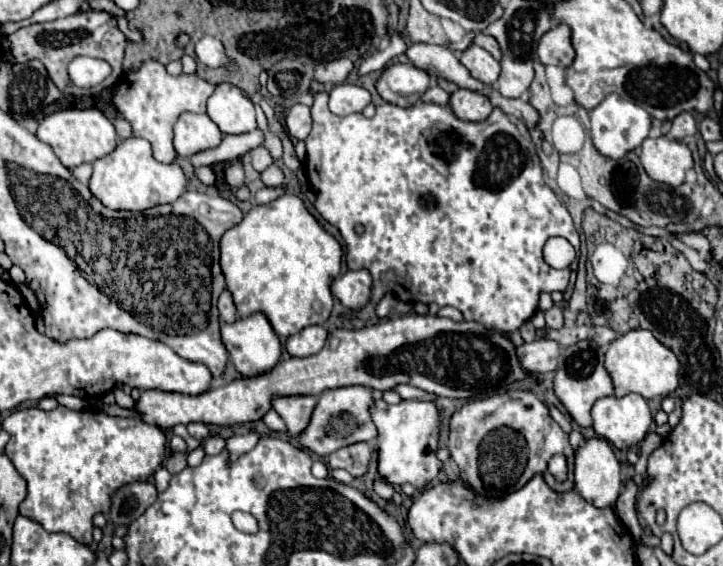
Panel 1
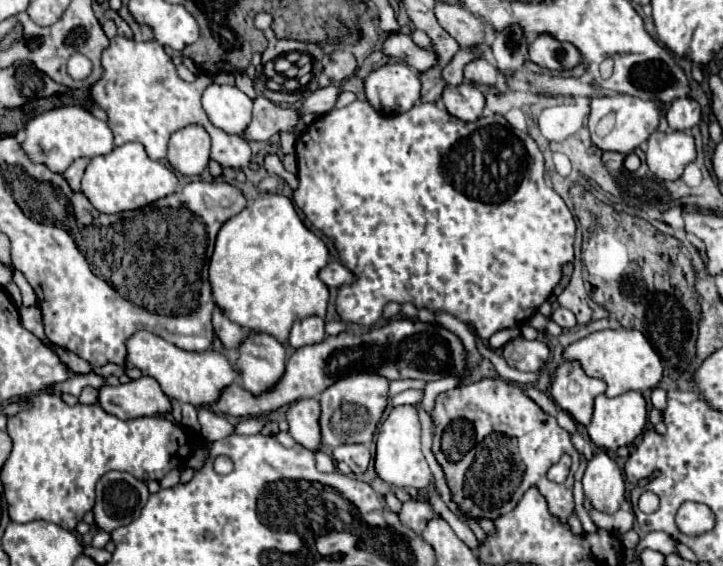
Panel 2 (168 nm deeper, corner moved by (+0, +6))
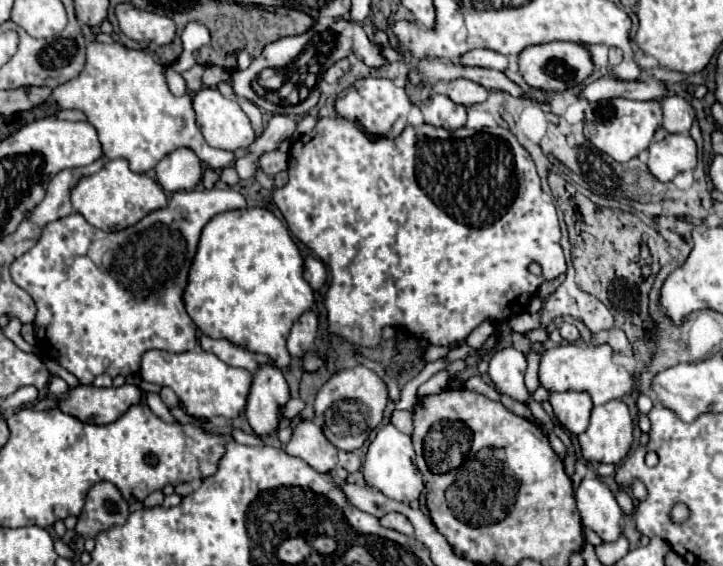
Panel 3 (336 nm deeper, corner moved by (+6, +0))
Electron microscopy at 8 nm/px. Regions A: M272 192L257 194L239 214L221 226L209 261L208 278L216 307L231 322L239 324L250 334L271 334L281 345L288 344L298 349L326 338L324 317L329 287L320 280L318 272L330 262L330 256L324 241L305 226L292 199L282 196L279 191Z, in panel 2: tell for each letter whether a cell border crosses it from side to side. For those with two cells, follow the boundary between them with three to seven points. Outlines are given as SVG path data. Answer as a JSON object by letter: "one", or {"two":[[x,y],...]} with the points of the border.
{"A":{"two":[[323,318],[318,315],[308,315],[298,319],[290,328],[287,343]]}}

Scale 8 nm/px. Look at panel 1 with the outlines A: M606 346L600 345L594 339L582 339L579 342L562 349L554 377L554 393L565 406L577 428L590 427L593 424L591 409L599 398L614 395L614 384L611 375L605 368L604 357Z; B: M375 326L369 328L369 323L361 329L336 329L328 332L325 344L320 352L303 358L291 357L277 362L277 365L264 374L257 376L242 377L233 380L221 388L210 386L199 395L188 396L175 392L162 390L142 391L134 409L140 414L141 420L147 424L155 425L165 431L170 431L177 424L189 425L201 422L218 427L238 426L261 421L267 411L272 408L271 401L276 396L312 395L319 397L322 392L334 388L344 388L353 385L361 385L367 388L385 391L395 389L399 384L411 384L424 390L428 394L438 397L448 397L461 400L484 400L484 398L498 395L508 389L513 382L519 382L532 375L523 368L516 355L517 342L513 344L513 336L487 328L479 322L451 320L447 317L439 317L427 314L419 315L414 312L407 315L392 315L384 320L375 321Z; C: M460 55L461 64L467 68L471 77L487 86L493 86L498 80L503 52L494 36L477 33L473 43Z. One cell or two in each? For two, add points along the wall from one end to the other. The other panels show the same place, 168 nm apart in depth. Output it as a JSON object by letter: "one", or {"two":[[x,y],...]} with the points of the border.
{"A":"one","B":"one","C":{"two":[[473,43],[484,47],[499,61]]}}

